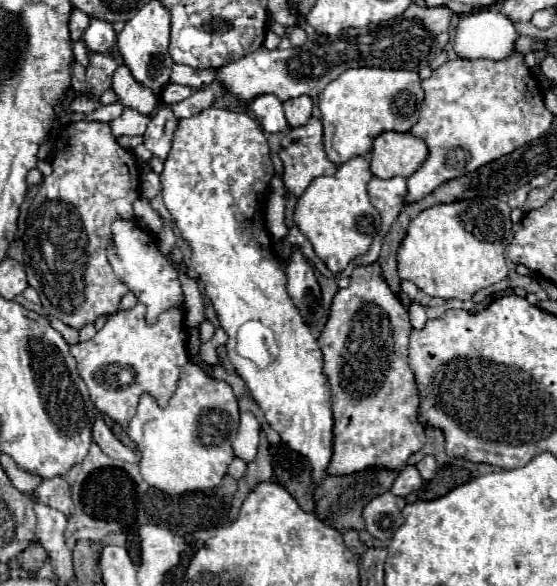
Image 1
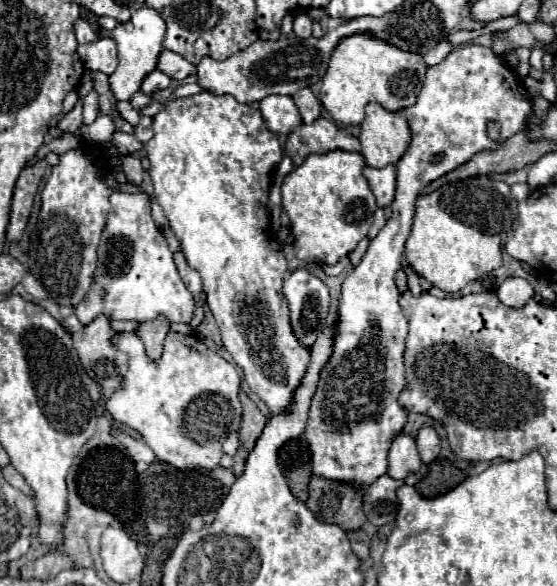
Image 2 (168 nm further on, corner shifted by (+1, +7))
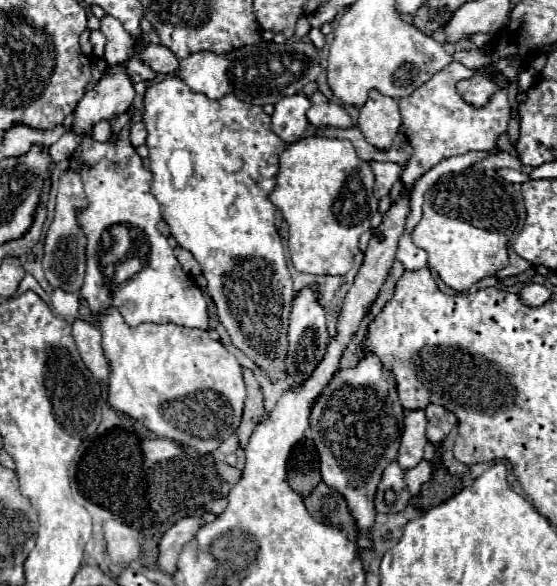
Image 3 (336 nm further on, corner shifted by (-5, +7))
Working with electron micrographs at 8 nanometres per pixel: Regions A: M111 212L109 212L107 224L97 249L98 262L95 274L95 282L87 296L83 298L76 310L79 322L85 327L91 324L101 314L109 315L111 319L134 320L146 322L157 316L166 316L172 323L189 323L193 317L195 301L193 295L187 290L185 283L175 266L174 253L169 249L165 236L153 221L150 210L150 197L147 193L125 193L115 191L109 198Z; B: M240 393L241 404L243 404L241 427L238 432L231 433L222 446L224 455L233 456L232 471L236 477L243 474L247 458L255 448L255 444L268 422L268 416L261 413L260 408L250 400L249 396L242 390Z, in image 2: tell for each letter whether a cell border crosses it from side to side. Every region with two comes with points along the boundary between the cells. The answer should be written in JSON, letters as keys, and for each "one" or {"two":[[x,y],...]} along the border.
{"A":"one","B":{"two":[[238,432],[240,445],[233,456]]}}

